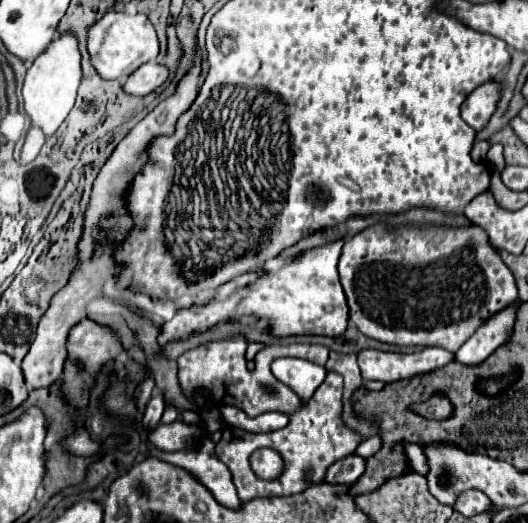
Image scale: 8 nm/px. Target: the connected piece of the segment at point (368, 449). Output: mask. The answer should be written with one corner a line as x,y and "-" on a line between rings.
369,436
369,438
365,438
365,440
357,446
355,454
369,458
369,456
373,456
379,448
381,448
381,438
379,438
379,436

